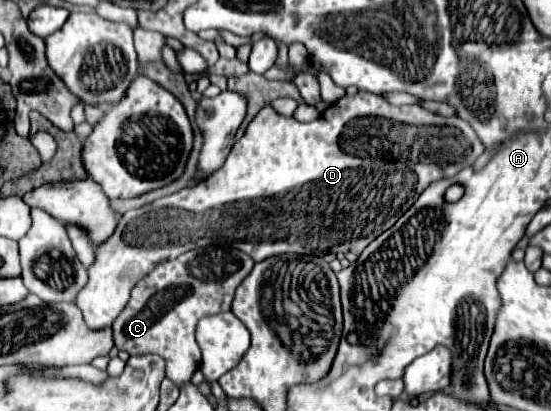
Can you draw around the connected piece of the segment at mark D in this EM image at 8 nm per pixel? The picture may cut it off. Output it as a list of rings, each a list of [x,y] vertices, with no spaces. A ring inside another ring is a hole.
[[[360,90],[354,96],[342,96],[330,104],[320,118],[306,124],[280,116],[272,106],[264,106],[248,124],[246,134],[232,146],[224,166],[214,176],[120,216],[112,238],[96,246],[94,264],[88,268],[88,284],[80,290],[76,306],[82,310],[90,328],[100,330],[112,326],[112,320],[124,310],[130,290],[140,278],[150,274],[148,264],[174,260],[196,246],[228,244],[246,252],[254,262],[288,252],[316,256],[336,254],[346,242],[356,244],[356,252],[360,252],[388,230],[416,202],[428,184],[456,176],[458,170],[472,166],[482,152],[484,144],[472,126],[458,116],[444,118],[422,106],[392,106],[372,92]]]

